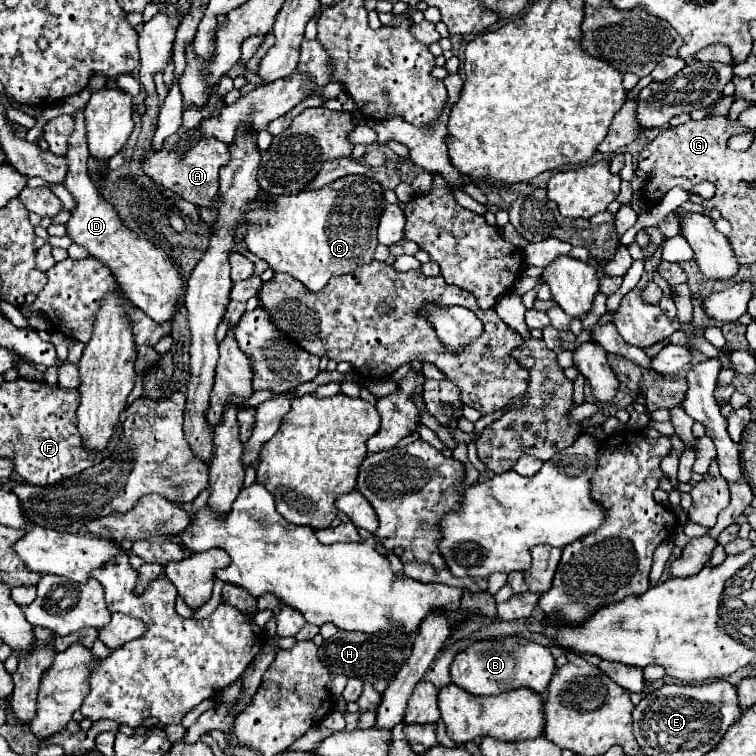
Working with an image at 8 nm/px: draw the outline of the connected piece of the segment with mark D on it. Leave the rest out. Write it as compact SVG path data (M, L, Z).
M76 111L74 115L74 133L68 137L68 173L66 173L66 187L74 195L78 207L72 211L70 221L66 223L68 235L74 243L88 249L88 253L96 259L100 259L104 265L110 267L112 275L116 277L118 285L122 287L124 295L142 309L150 319L154 319L158 325L172 323L174 315L180 307L180 295L182 291L182 269L180 265L160 247L156 247L152 241L146 241L138 233L126 229L116 215L114 207L104 201L104 197L98 195L98 189L88 177L86 161L88 161L88 143L86 143L86 119L84 111Z

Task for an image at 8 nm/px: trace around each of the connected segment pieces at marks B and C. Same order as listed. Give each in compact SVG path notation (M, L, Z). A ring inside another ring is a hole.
M510 635L486 641L470 643L460 651L450 667L452 681L474 695L498 695L510 689L532 689L534 693L544 693L554 675L554 657L548 647L538 645L530 639Z
M342 177L322 189L302 191L296 195L272 195L270 201L274 204L261 206L245 214L247 224L246 247L256 257L264 259L270 269L276 273L290 273L298 279L308 291L322 291L330 277L346 275L360 267L362 263L370 263L376 241L378 217L382 213L382 187L374 177Z

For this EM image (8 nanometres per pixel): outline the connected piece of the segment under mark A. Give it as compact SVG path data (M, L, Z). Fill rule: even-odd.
M206 139L200 141L198 145L194 145L194 149L186 149L186 157L180 159L182 149L186 149L186 141L180 141L180 145L174 151L148 151L148 157L142 161L144 173L156 181L162 187L172 189L174 193L178 193L182 199L190 201L196 207L216 207L216 199L218 199L218 181L220 181L220 169L228 165L230 159L230 151L228 145L222 145L220 141L214 139Z

